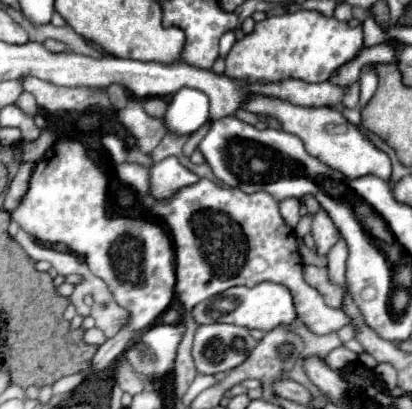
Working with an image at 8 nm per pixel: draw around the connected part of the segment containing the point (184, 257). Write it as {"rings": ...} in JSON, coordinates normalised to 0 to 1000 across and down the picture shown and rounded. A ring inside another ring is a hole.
{"rings":[[[505,438],[437,462],[417,487],[379,496],[354,482],[359,511],[408,550],[427,609],[427,721],[447,751],[447,790],[461,800],[466,751],[568,697],[617,702],[636,687],[665,687],[699,702],[714,721],[723,780],[772,819],[820,809],[854,780],[825,756],[786,741],[782,721],[738,687],[733,633],[723,623],[718,575],[689,545],[675,491],[655,477],[544,462]]]}

